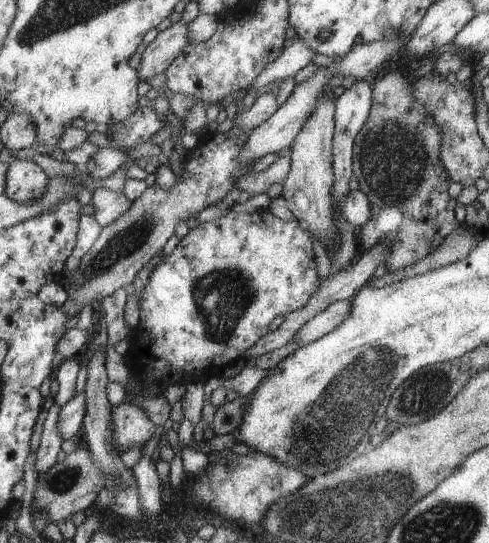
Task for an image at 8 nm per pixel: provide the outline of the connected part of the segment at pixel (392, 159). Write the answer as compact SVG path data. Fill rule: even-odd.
M399 72L384 77L371 78L373 86L373 109L365 127L362 128L353 148L353 176L359 183L359 190L369 199L371 218L358 231L359 240L366 251L378 244L389 243L389 254L385 266L389 273L402 271L417 264L440 246L446 236L459 226L455 218L457 200L448 193L451 180L441 160L443 130L435 118L412 92L408 76Z

